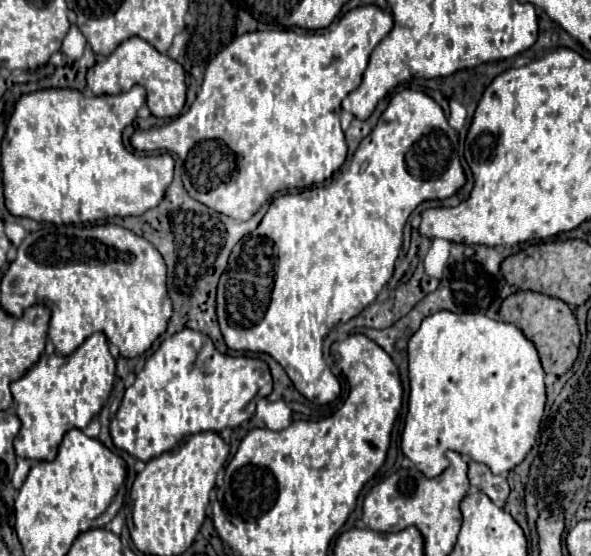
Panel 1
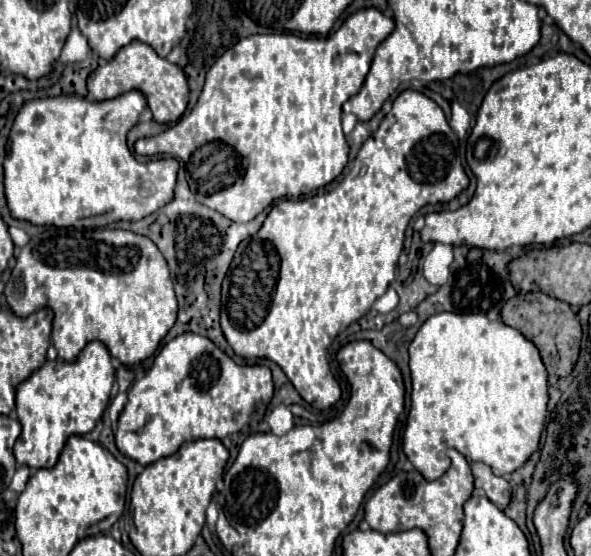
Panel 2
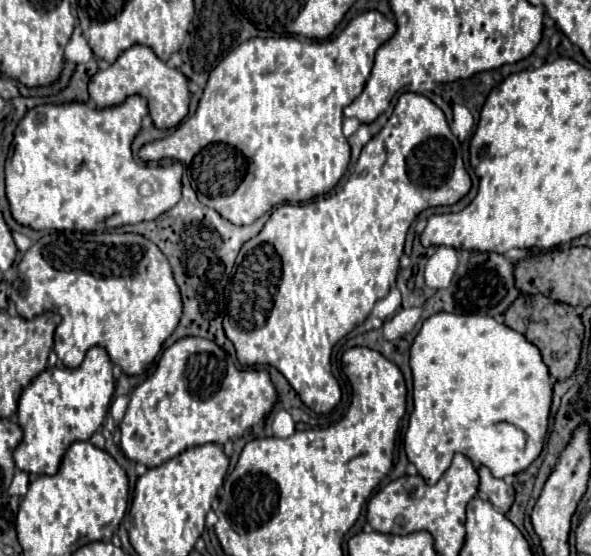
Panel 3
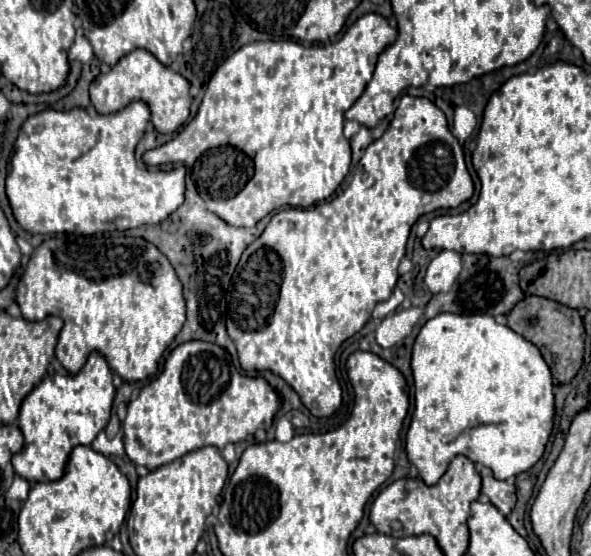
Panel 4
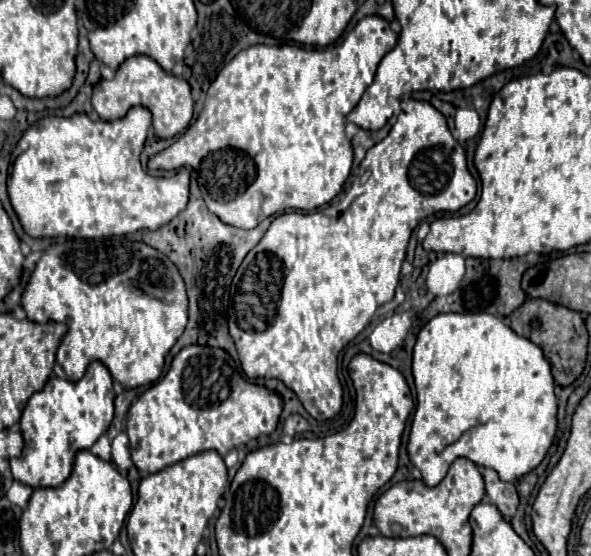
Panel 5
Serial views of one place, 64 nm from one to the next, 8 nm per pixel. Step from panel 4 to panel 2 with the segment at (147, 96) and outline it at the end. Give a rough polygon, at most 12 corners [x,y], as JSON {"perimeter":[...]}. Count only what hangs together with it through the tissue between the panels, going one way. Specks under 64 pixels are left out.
{"perimeter":[[132,40],[88,76],[94,100],[140,90],[156,122],[188,104],[182,68]]}

